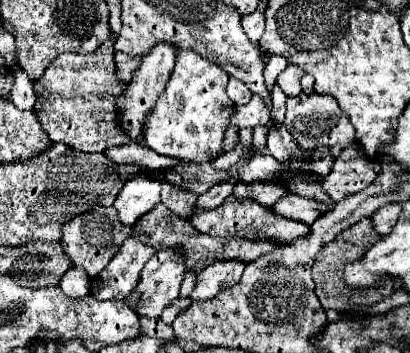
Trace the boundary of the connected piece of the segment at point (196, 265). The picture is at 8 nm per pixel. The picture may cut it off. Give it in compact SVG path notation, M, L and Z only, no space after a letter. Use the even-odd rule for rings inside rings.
M161 202L155 206L155 210L143 214L135 226L133 226L133 236L137 236L141 242L147 242L155 250L161 248L171 248L179 246L187 258L187 270L201 272L205 266L217 260L243 260L243 262L253 262L259 256L275 250L279 244L273 240L247 240L247 238L211 238L207 234L197 232L189 220L173 214L169 208L165 208Z

